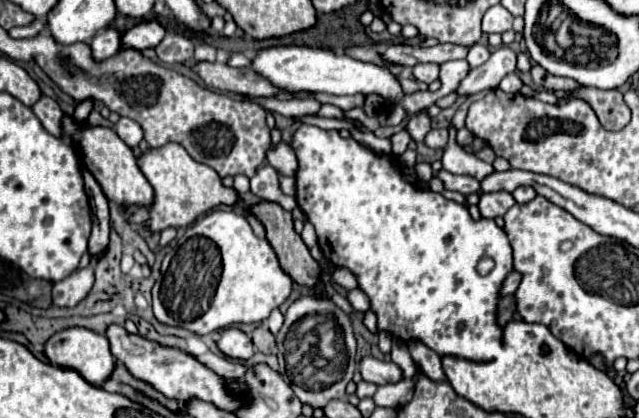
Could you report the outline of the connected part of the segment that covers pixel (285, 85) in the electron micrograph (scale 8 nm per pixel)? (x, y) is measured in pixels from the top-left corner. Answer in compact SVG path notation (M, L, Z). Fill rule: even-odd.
M306 45L272 46L255 53L251 69L283 91L319 91L329 95L371 95L377 93L389 103L397 103L403 97L403 89L395 75L379 65L363 63L347 55L333 53Z

